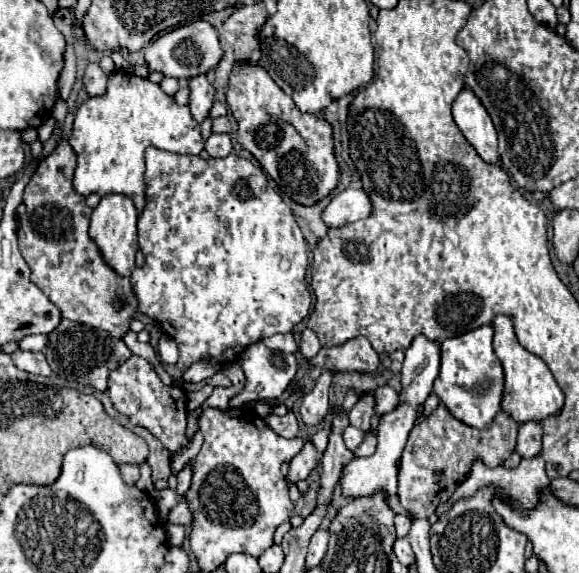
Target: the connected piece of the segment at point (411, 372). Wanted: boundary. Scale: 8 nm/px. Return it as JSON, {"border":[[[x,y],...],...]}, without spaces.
{"border":[[[415,336],[415,340],[411,342],[411,346],[405,350],[405,360],[403,360],[403,368],[401,368],[401,392],[399,392],[399,404],[393,412],[383,414],[379,420],[379,444],[373,456],[369,458],[355,458],[351,460],[345,468],[343,468],[343,478],[341,478],[341,486],[343,486],[343,494],[351,496],[351,498],[359,498],[359,496],[371,496],[379,490],[385,490],[389,494],[389,506],[395,512],[403,512],[399,498],[395,496],[397,492],[397,460],[405,448],[407,436],[411,432],[411,428],[417,422],[417,414],[419,408],[423,406],[425,398],[433,392],[433,380],[439,374],[439,342],[435,340],[427,340],[425,336]]]}

